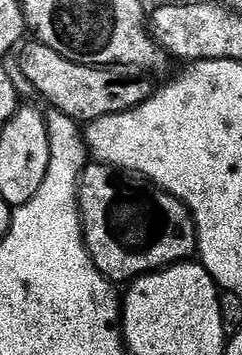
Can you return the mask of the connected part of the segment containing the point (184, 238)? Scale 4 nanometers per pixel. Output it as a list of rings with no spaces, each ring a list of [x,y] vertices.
[[[96,163],[86,164],[85,170],[81,173],[81,179],[77,187],[77,207],[81,210],[81,231],[85,234],[85,250],[91,255],[93,265],[103,274],[107,281],[114,283],[132,282],[134,279],[143,277],[147,273],[155,273],[159,269],[167,269],[170,265],[179,265],[190,260],[189,257],[193,252],[198,252],[199,238],[197,228],[193,222],[193,216],[190,215],[189,209],[181,201],[175,199],[170,193],[163,192],[162,189],[155,185],[150,185],[141,179],[134,179],[132,176],[126,175],[124,172],[116,169],[110,169],[108,165],[99,165]]]

